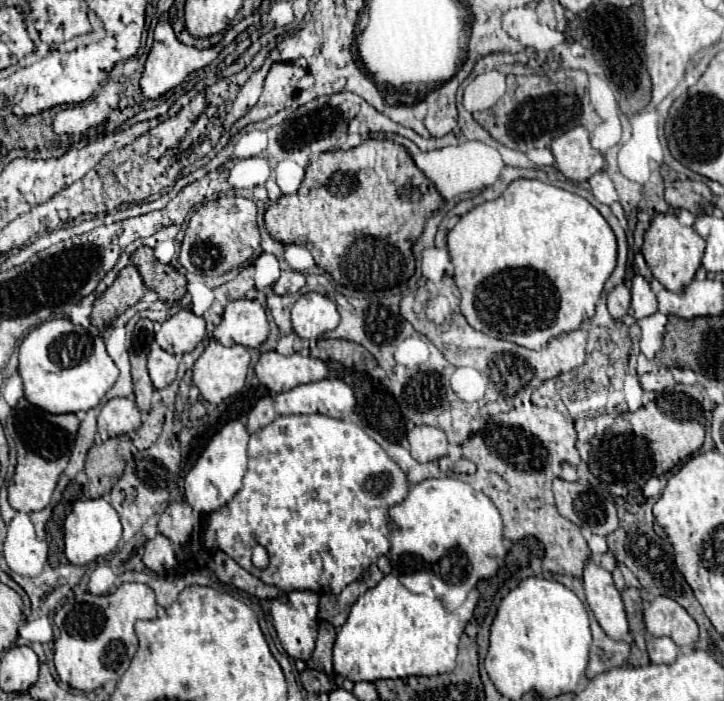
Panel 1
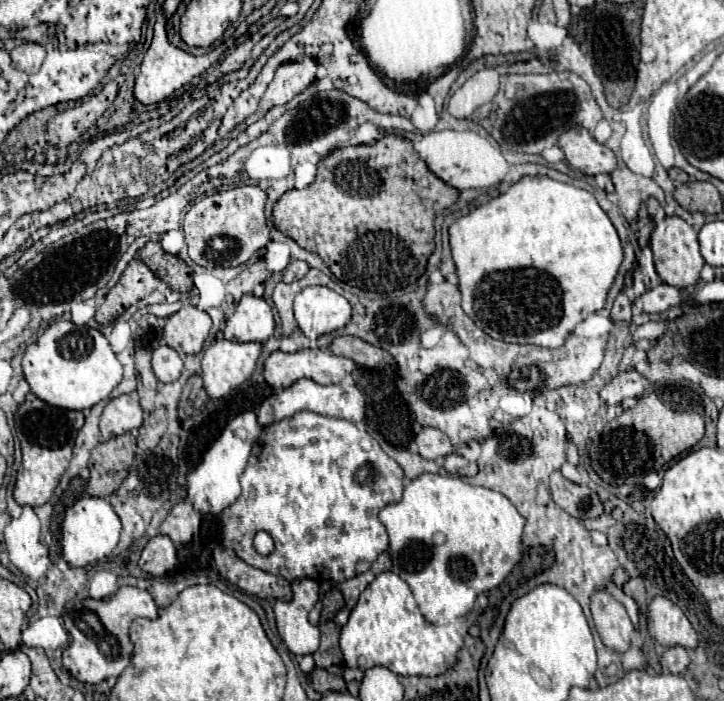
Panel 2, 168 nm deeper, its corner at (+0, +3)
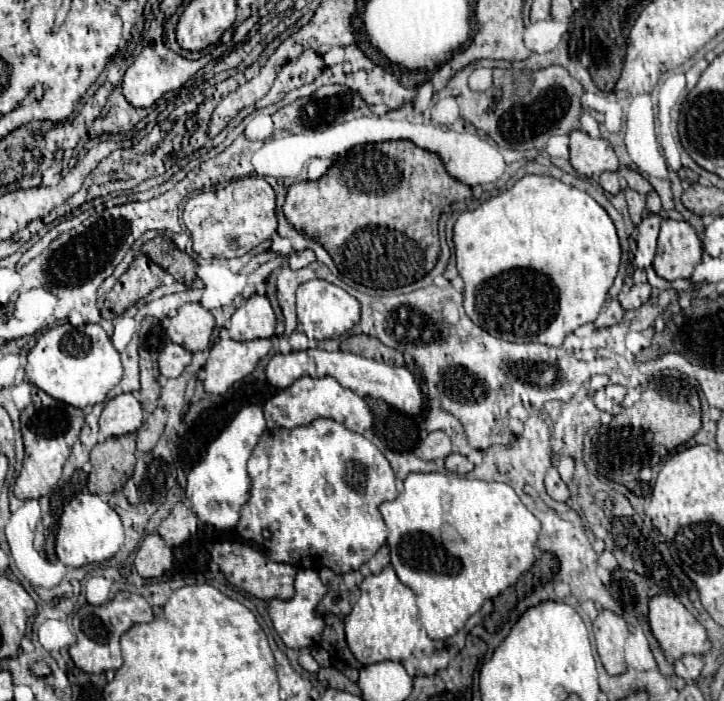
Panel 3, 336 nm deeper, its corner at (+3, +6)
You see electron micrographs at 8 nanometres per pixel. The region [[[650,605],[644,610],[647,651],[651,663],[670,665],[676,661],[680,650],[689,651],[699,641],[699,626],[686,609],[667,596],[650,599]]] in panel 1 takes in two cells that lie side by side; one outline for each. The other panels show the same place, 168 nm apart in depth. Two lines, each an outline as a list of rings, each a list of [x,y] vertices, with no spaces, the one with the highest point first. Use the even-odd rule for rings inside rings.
[[[658,596],[650,599],[650,605],[644,610],[643,621],[645,624],[646,636],[649,637],[662,637],[667,636],[680,650],[689,651],[695,647],[695,643],[699,641],[699,626],[691,618],[686,609],[682,608],[678,602],[668,598],[667,596]]]
[[[646,636],[646,641],[651,663],[670,665],[676,661],[680,649],[670,638]]]

